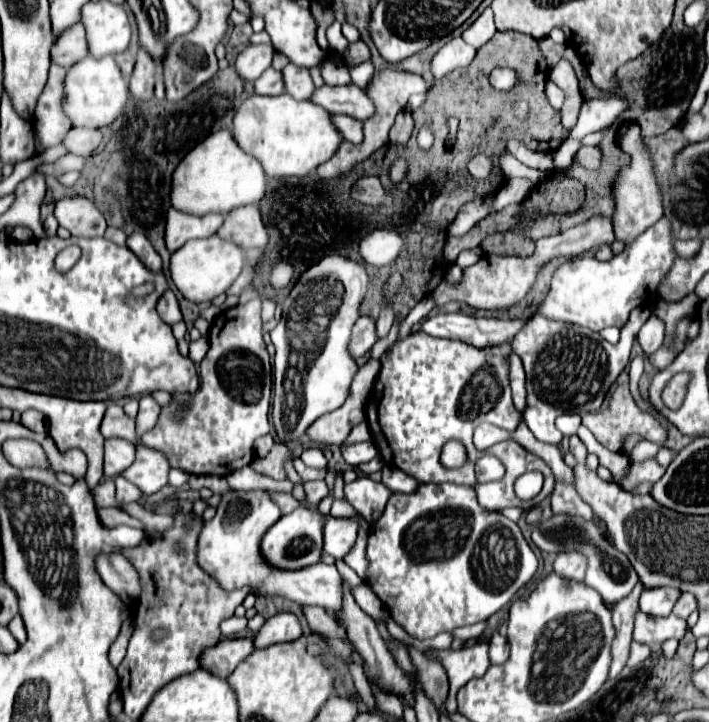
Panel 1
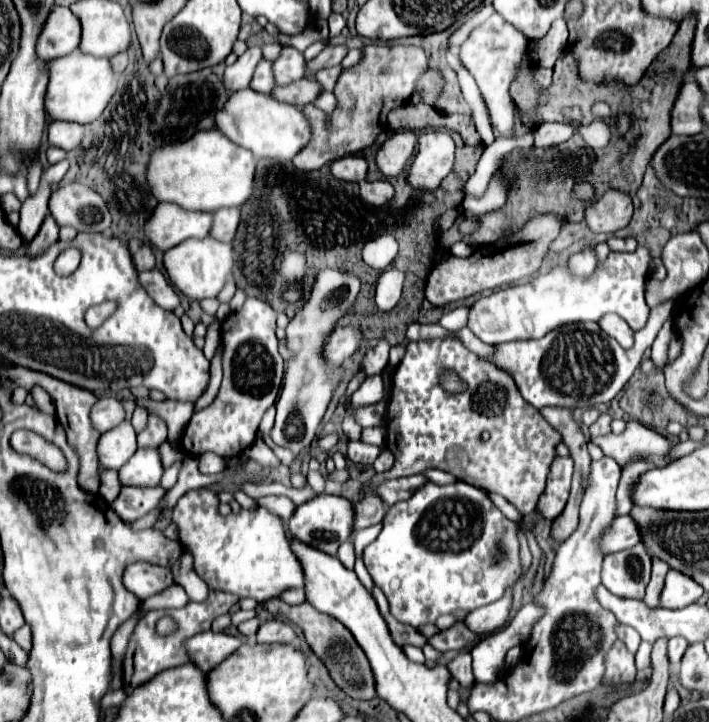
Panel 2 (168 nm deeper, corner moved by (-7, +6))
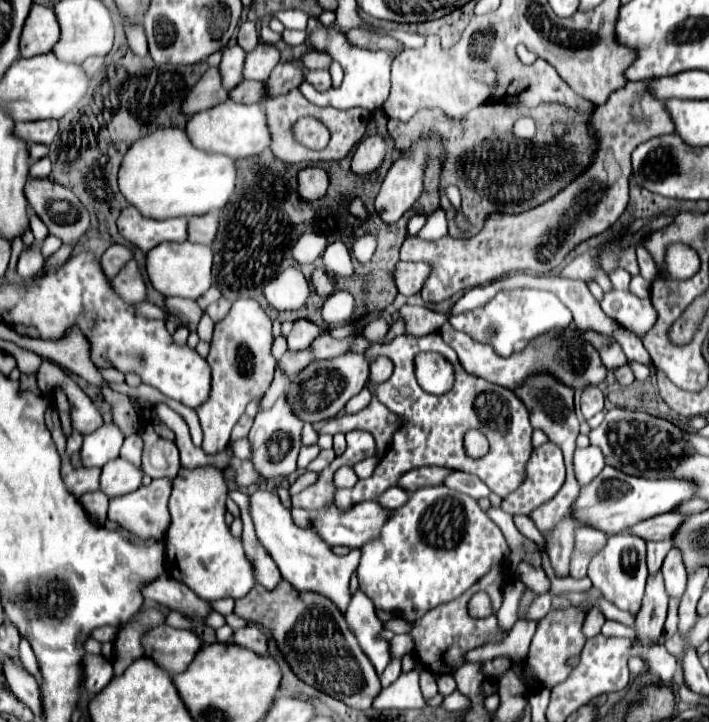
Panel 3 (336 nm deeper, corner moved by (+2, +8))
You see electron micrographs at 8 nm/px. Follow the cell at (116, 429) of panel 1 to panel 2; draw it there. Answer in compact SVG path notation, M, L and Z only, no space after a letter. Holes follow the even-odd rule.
M103 397L93 407L91 421L99 433L105 433L105 431L109 431L125 421L125 407L115 397Z

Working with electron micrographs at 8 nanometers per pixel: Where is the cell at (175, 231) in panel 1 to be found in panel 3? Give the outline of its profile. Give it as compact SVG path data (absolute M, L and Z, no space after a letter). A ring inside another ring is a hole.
M126 207L116 223L120 235L144 253L162 241L186 241L186 217L156 221L142 217L134 207Z

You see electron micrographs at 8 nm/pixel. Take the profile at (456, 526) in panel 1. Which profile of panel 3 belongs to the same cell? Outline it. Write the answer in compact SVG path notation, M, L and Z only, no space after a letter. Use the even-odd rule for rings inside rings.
M446 485L422 487L410 495L404 507L390 513L380 537L362 547L362 561L356 569L356 577L360 581L360 591L374 603L374 607L384 611L400 611L408 621L412 621L436 605L460 597L464 591L468 591L468 587L472 587L472 583L488 573L494 561L508 559L508 555L510 547L502 531L478 507L476 499L448 489Z

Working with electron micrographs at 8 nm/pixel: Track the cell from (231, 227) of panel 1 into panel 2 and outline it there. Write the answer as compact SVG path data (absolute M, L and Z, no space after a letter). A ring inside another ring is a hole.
M239 207L219 209L219 211L215 211L215 221L213 221L211 235L217 237L219 241L233 243L239 223L241 223L241 209Z

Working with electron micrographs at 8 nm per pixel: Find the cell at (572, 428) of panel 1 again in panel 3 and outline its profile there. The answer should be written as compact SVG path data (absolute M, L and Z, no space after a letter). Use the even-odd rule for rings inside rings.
M586 387L582 391L582 397L580 397L580 407L582 407L584 419L590 419L598 411L602 411L602 407L604 407L604 393L602 393L602 389L600 387Z

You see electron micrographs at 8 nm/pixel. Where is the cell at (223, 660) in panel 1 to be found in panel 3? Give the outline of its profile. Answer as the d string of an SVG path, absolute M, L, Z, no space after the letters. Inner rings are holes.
M158 625L142 639L144 655L168 673L178 673L188 667L202 641L186 629L172 629L170 625Z

